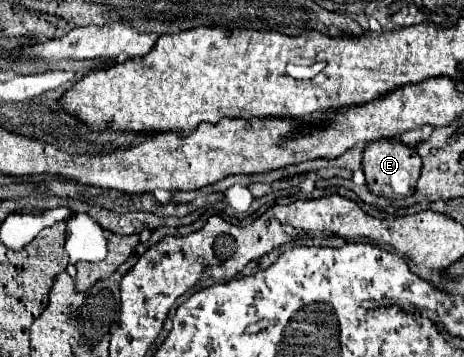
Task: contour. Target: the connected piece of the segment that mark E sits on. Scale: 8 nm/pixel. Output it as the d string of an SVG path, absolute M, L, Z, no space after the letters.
M378 139L366 145L362 169L366 175L366 185L374 195L398 199L398 197L408 197L414 193L416 181L420 177L422 161L420 161L420 155L416 155L414 147L404 145L398 139Z

